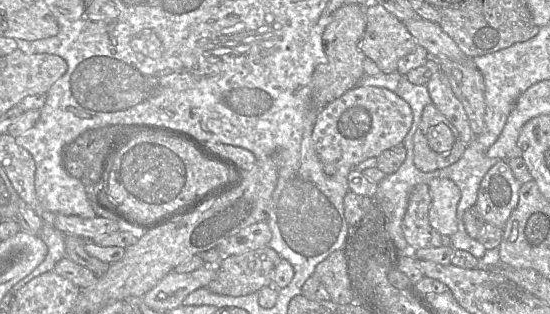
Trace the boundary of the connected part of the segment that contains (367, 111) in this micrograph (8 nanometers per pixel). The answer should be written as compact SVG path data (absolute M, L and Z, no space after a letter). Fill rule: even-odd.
M378 86L353 87L319 110L312 140L325 174L333 175L342 166L354 167L403 144L412 122L410 105L396 92Z

